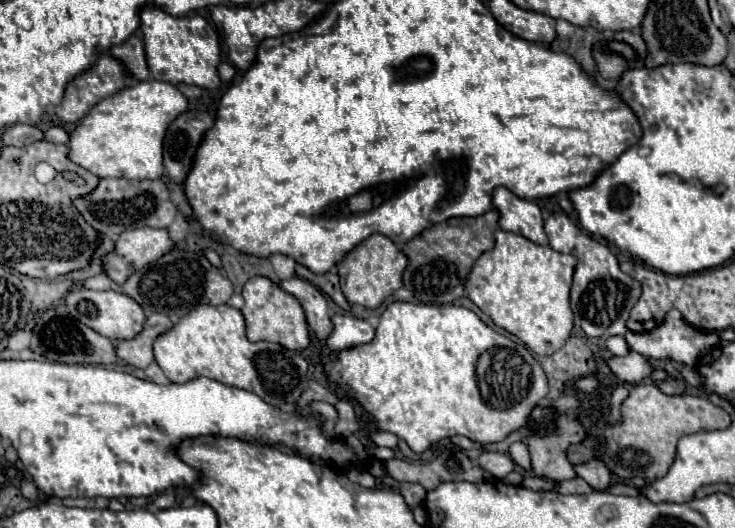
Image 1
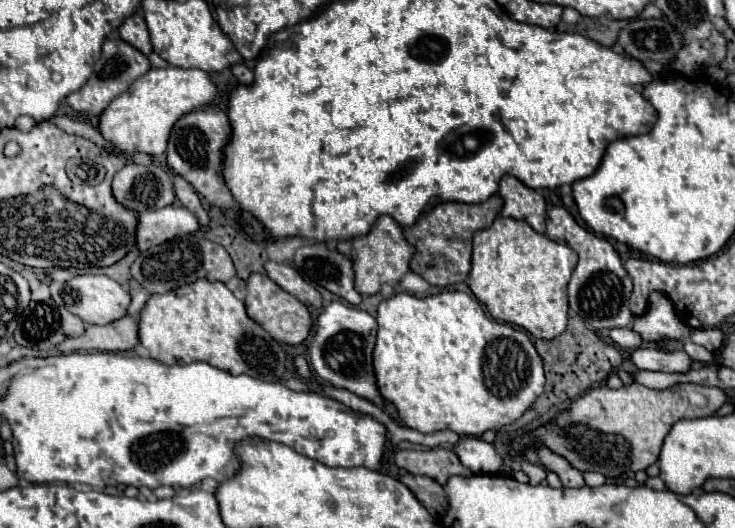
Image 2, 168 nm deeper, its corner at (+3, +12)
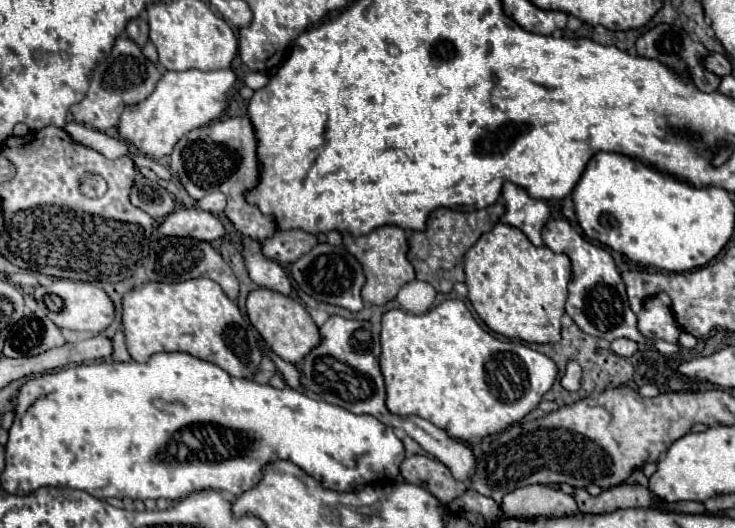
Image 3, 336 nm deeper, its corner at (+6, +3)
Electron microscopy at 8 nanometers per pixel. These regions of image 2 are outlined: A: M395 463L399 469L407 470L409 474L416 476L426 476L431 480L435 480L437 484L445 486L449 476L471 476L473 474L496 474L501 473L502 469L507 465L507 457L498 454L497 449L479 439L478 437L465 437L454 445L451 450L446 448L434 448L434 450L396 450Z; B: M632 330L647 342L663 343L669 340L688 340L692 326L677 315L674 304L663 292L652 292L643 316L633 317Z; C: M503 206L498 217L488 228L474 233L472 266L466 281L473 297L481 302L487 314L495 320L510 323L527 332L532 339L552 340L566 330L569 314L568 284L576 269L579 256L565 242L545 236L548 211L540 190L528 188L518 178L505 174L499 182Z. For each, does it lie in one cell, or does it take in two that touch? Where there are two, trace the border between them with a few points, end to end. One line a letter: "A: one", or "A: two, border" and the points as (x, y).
A: two, border (453, 449), (454, 453), (473, 473)
B: one
C: two, border (499, 215), (523, 219), (536, 231), (544, 234)

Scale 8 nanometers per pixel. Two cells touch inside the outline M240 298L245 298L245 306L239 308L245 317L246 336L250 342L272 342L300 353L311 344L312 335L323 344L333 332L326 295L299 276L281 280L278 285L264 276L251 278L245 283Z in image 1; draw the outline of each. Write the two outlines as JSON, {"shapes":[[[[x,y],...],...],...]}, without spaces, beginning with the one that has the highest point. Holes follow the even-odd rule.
{"shapes":[[[[296,275],[293,278],[281,280],[278,286],[284,292],[294,296],[301,304],[310,333],[323,344],[333,332],[331,310],[326,295],[311,282]]],[[[251,278],[245,283],[240,298],[245,298],[245,306],[239,308],[245,317],[246,336],[250,342],[272,342],[298,353],[311,344],[312,333],[301,304],[269,278]]]]}

